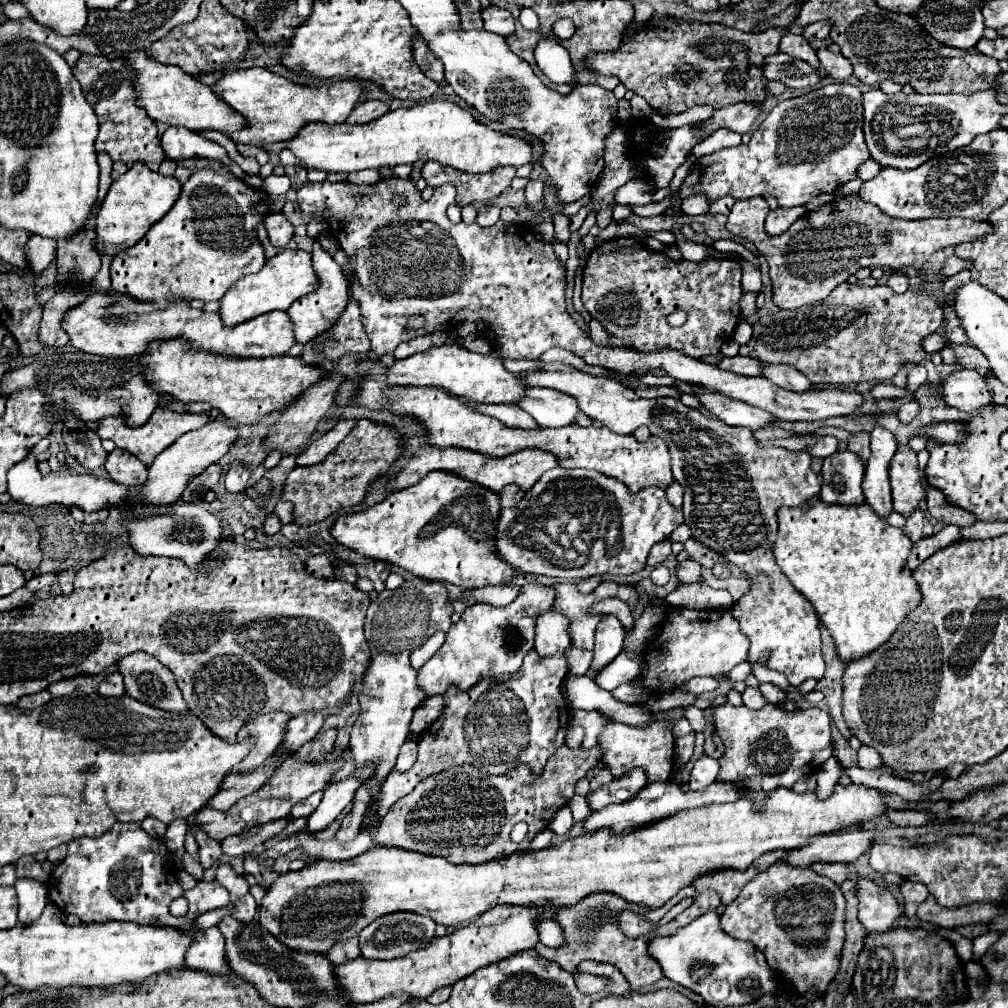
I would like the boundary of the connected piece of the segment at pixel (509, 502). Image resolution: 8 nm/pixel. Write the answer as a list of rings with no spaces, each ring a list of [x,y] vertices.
[[[508,484],[504,486],[504,490],[498,492],[498,498],[500,498],[500,508],[512,508],[520,502],[520,498],[524,496],[524,492],[516,486],[516,484]]]

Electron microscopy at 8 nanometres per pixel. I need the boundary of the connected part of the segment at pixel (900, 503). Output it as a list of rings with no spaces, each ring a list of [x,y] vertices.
[[[908,444],[898,446],[890,462],[892,500],[894,500],[896,512],[908,518],[916,510],[918,502],[926,496],[926,488],[922,480],[924,480],[924,474],[916,462],[916,452]]]

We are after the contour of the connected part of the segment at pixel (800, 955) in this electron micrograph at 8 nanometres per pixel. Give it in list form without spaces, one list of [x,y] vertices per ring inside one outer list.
[[[772,864],[754,880],[750,880],[738,898],[726,906],[720,922],[724,932],[728,932],[732,938],[756,944],[764,952],[768,966],[772,970],[780,970],[798,992],[804,992],[808,988],[826,992],[828,984],[838,972],[840,952],[844,944],[844,896],[838,884],[830,882],[824,876],[818,876],[812,870],[796,870],[796,866]]]

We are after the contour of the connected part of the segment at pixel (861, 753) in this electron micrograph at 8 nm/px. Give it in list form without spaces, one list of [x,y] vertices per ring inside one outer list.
[[[862,746],[858,750],[858,764],[860,768],[864,770],[874,770],[874,768],[880,768],[882,766],[882,758],[880,754],[876,754],[876,750],[872,750],[870,746]]]

